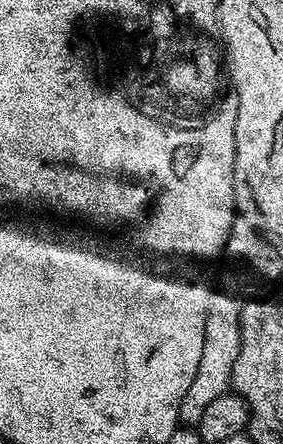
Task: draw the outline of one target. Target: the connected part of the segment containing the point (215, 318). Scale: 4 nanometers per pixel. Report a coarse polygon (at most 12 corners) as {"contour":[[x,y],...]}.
{"contour":[[220,290],[206,306],[202,360],[180,424],[225,395],[240,345],[241,301]]}

